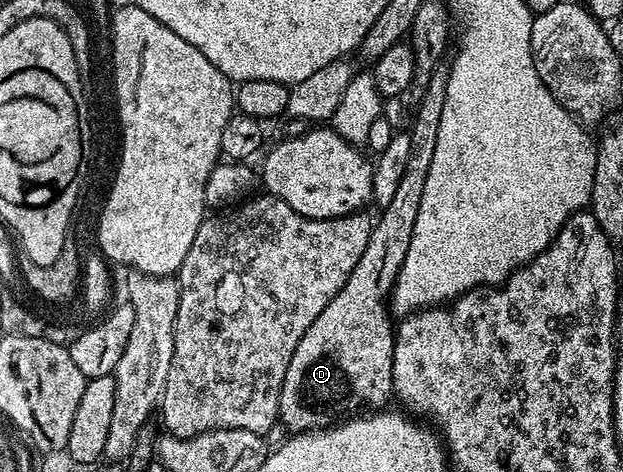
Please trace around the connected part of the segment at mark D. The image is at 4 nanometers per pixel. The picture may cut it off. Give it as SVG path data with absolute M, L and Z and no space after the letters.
M435 73L413 112L414 124L408 128L408 165L404 165L404 177L400 177L392 202L381 208L379 219L373 220L368 245L364 245L364 254L360 261L356 261L356 269L352 269L348 281L344 281L344 289L340 289L324 313L312 321L308 333L304 333L300 345L296 345L296 353L292 353L278 406L281 426L286 426L290 433L323 430L339 418L337 415L341 411L358 413L365 403L370 406L367 408L374 409L394 395L396 327L393 322L390 324L391 312L382 302L385 299L387 302L393 292L404 257L408 257L408 245L416 225L416 209L420 207L428 165L432 165L436 133L440 133L440 113L445 104L446 76Z

